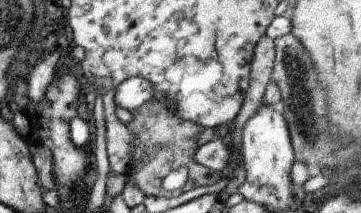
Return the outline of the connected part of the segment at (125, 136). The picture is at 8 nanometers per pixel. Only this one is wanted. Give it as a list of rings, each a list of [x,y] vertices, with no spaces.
[[[115,88],[107,90],[102,95],[103,117],[105,118],[106,155],[110,170],[114,174],[126,174],[131,161],[131,136],[124,123],[115,116]]]

